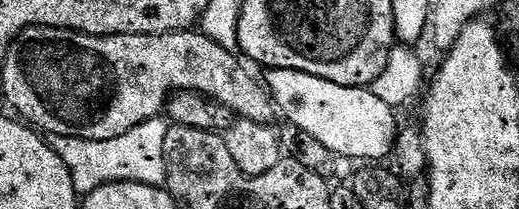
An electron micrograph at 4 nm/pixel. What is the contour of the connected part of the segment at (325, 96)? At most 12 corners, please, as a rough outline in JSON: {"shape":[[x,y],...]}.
{"shape":[[274,68],[284,120],[333,157],[380,162],[396,144],[393,105]]}

